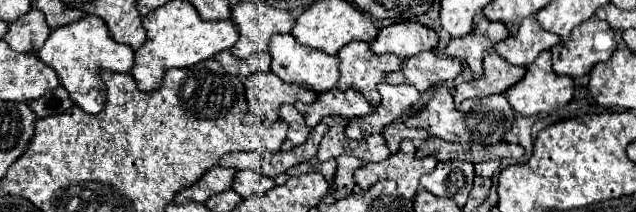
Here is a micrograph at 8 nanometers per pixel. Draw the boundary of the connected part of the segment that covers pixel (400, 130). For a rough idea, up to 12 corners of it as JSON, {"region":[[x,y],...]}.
{"region":[[402,118],[382,130],[390,152],[398,152],[404,138],[428,138],[420,128],[408,128]]}

